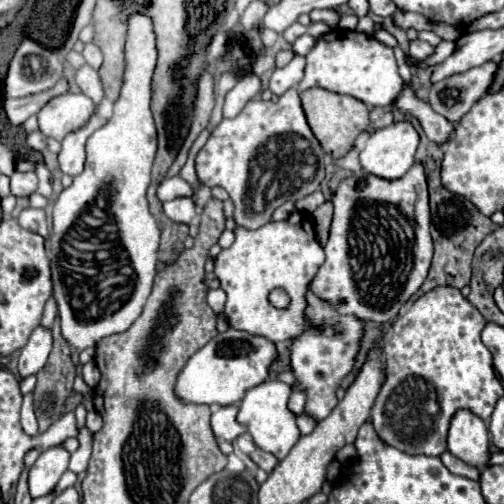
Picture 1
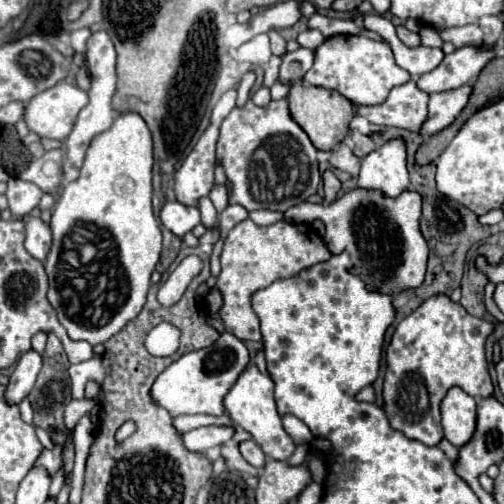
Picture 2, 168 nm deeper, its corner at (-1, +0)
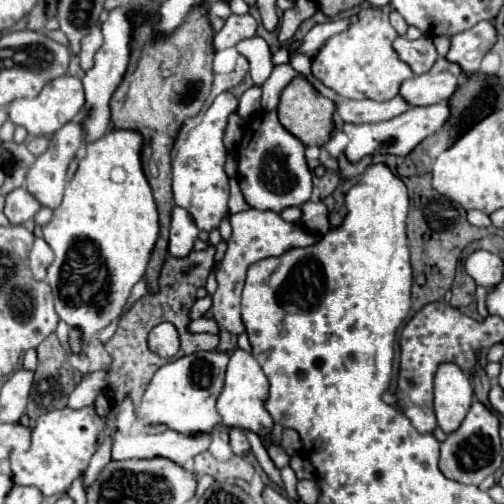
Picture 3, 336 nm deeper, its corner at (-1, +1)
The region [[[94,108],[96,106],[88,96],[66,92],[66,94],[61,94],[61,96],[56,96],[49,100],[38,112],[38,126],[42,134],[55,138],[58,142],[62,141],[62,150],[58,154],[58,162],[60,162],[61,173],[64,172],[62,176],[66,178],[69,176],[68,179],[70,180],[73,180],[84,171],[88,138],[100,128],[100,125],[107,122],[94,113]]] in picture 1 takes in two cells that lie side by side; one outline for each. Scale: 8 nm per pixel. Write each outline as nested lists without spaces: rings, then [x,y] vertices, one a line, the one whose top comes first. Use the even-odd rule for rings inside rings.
[[[66,92],[49,100],[38,112],[38,126],[44,136],[60,142],[70,132],[84,127],[94,115],[94,108],[88,96]]]
[[[96,113],[91,116],[89,122],[84,127],[70,132],[62,141],[62,150],[58,154],[58,162],[60,162],[62,176],[68,177],[73,180],[79,176],[85,168],[86,142],[100,125],[105,124],[107,121],[99,118]]]

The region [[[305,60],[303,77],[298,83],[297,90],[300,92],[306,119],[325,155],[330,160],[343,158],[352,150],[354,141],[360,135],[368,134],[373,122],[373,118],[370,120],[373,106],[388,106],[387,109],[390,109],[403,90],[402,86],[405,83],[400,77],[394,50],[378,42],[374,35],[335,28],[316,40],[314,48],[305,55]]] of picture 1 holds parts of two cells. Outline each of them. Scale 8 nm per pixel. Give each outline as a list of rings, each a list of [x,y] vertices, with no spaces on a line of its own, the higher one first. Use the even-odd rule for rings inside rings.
[[[335,28],[316,40],[314,48],[305,55],[305,68],[302,80],[298,83],[299,92],[309,88],[324,88],[338,94],[352,96],[366,104],[366,107],[394,105],[403,85],[394,50],[378,42],[374,35],[350,32]]]
[[[314,87],[301,91],[300,99],[308,124],[330,160],[346,156],[352,150],[354,141],[363,133],[368,134],[369,128],[372,126],[373,118],[370,120],[372,110],[366,107],[364,102],[352,98],[352,96]]]

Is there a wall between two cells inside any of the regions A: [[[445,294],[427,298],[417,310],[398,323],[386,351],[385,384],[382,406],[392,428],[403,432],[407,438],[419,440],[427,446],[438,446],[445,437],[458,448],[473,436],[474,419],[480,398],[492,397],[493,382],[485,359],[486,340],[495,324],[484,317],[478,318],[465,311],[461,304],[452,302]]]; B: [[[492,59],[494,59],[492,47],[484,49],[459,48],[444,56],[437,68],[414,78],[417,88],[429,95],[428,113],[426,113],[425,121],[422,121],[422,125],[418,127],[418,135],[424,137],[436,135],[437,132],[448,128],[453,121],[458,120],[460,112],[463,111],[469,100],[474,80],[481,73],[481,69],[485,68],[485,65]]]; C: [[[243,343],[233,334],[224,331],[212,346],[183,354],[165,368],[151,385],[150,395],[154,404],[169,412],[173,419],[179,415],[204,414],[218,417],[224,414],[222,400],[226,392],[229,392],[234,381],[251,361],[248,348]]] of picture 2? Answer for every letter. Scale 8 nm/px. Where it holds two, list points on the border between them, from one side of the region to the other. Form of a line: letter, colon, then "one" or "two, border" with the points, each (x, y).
A: two, border (477, 400), (458, 385), (453, 385), (444, 394), (439, 405), (441, 430), (444, 436)
B: two, border (471, 85), (460, 85), (446, 91), (433, 92), (429, 95)
C: one

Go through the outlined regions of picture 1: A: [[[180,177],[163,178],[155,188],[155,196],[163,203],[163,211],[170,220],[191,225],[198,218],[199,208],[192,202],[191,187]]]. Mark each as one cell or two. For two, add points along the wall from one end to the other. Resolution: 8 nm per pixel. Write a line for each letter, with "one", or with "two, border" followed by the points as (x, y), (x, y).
A: two, border (190, 197), (181, 195), (162, 202)

